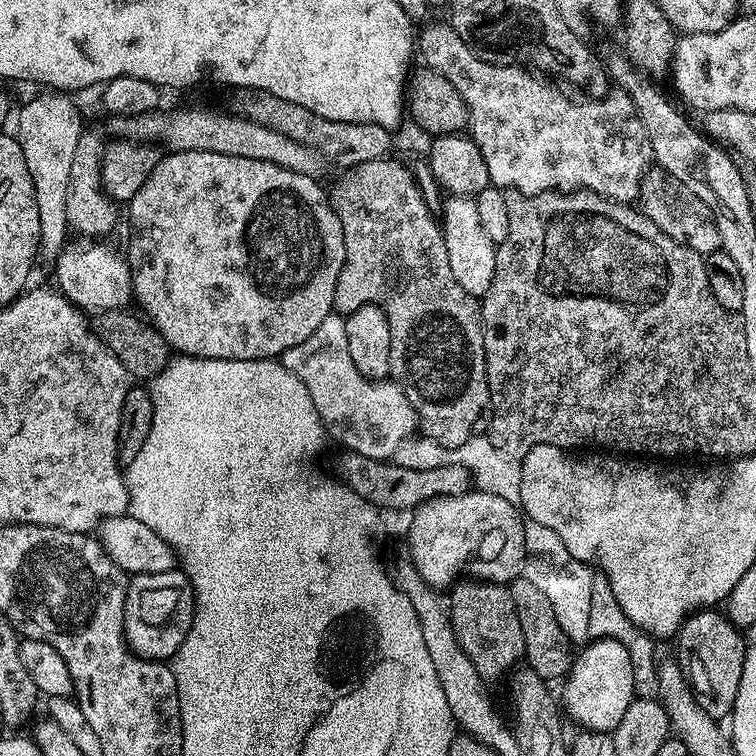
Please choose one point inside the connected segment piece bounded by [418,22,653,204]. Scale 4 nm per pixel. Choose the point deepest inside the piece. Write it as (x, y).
(535, 139)

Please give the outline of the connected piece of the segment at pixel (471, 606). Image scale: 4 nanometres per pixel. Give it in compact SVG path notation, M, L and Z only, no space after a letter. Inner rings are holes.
M460 578L452 588L452 604L450 600L450 615L454 634L458 638L458 646L466 650L466 658L474 662L474 670L486 682L493 682L499 676L507 677L524 660L524 639L522 625L518 623L518 610L514 606L514 598L510 598L510 590L502 584L491 584L488 580L475 578Z

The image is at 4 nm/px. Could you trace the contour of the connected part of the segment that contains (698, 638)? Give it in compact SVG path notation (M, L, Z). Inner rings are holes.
M701 610L692 613L680 627L678 641L684 651L682 667L698 706L717 722L731 717L742 679L746 640L727 615L720 610Z

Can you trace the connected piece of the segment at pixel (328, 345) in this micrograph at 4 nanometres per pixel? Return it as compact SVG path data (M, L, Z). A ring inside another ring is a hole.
M329 314L318 322L318 328L305 341L298 342L296 346L290 346L288 350L278 357L280 363L310 390L310 398L314 402L314 410L318 410L320 419L326 425L326 432L349 452L362 454L365 460L389 459L394 450L398 448L398 442L402 442L408 436L413 435L418 428L418 417L416 411L410 406L406 394L401 390L399 384L391 379L369 380L350 362L350 350L346 350L346 326L344 316L340 314Z

